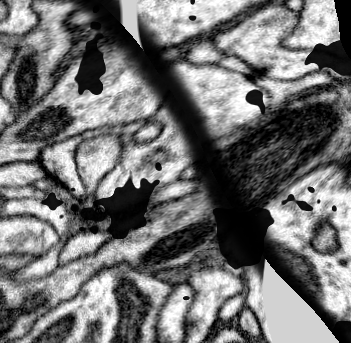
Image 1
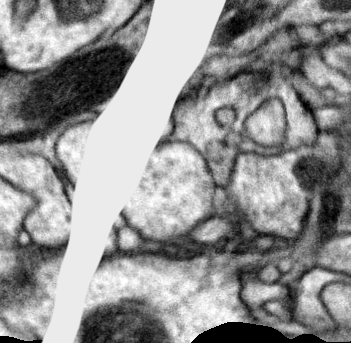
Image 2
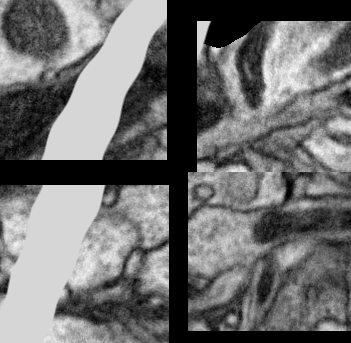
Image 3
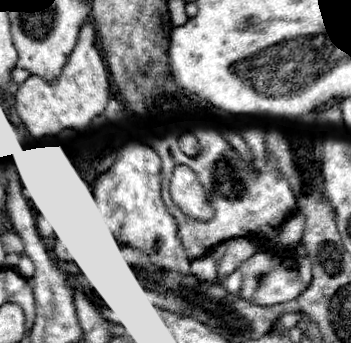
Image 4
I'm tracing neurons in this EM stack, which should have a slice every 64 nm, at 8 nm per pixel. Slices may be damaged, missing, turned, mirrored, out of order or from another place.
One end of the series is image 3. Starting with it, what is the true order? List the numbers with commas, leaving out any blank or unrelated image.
3, 1, 2, 4

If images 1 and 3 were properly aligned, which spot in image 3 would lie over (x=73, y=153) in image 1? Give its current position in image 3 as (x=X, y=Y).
(x=258, y=193)

